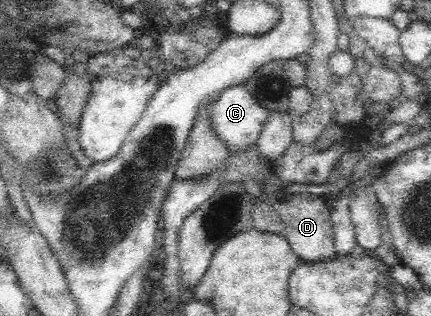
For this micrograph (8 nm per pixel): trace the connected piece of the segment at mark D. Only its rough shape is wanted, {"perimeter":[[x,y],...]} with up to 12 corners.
{"perimeter":[[328,196],[272,197],[305,262],[334,259]]}

